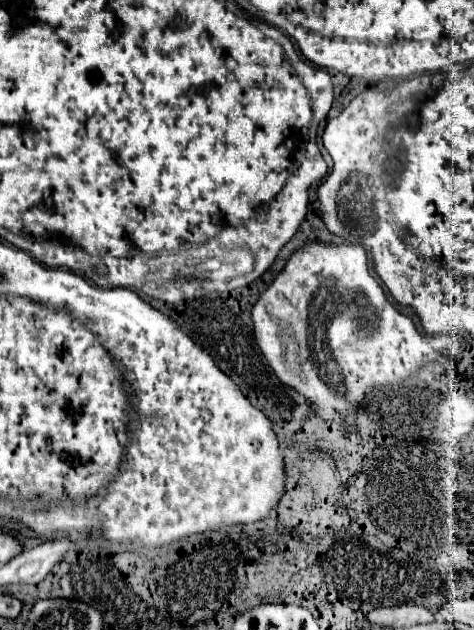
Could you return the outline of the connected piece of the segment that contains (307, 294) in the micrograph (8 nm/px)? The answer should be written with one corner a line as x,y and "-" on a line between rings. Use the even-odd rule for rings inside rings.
308,243
304,249
298,249
288,259
284,271
260,295
252,309
252,321
256,343
278,379
298,389
324,421
346,417
344,421
352,423
362,395
382,385
400,383
424,363
438,361
446,351
458,349
458,337
426,335
414,327
410,317
402,315
390,301
386,301
382,287
366,265
366,251
360,245

